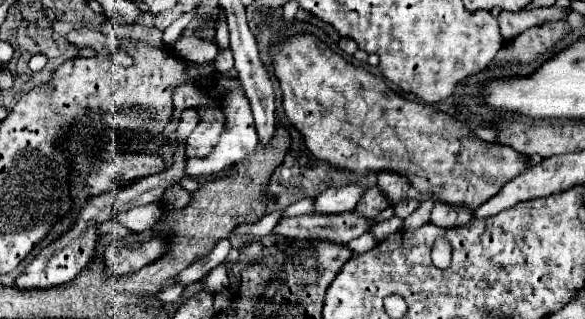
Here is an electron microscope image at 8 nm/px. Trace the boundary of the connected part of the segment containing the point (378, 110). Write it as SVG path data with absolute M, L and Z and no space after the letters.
M293 36L281 40L271 48L275 76L283 90L283 108L289 122L303 134L307 148L329 164L355 174L373 174L381 170L393 170L411 182L421 194L429 194L439 202L457 206L465 204L471 210L493 198L505 182L515 178L527 168L525 156L517 154L511 146L491 144L479 140L463 122L449 114L435 110L433 106L419 104L395 94L383 80L369 74L365 68L357 68L329 50L315 36Z

